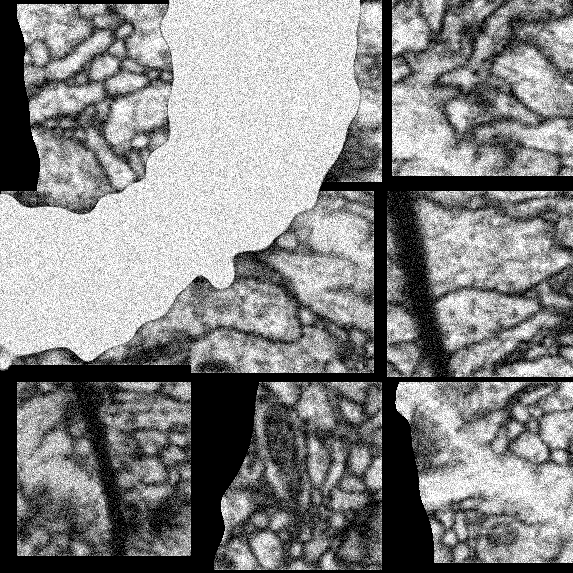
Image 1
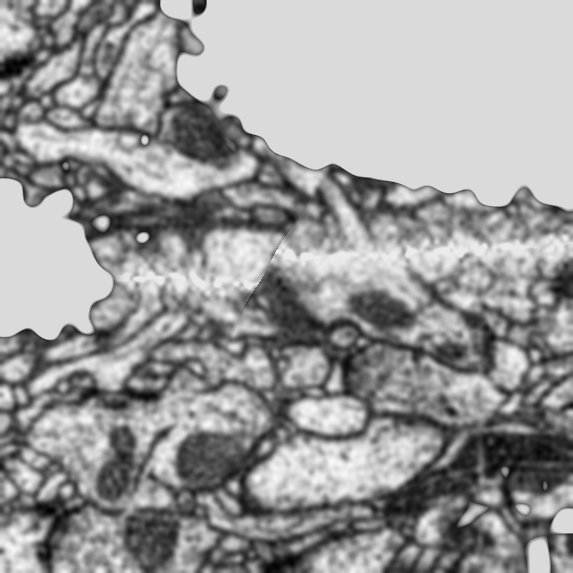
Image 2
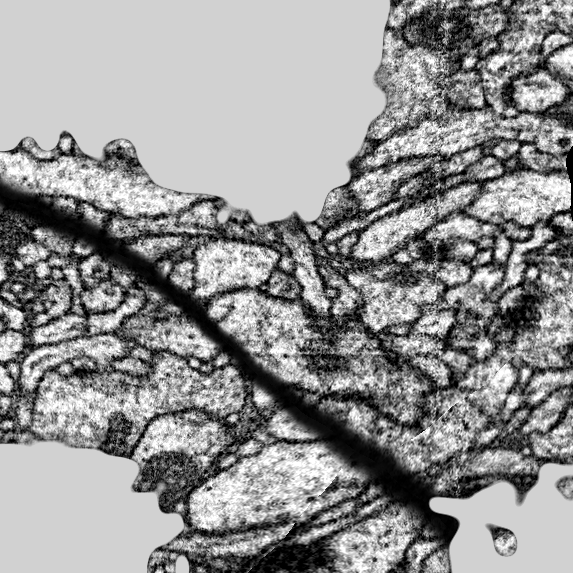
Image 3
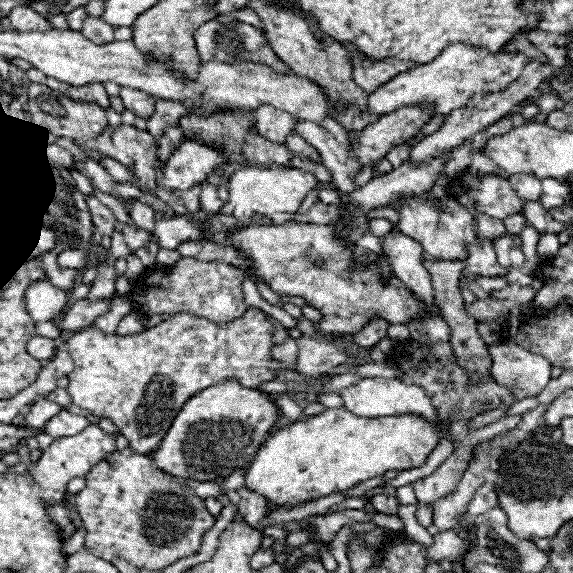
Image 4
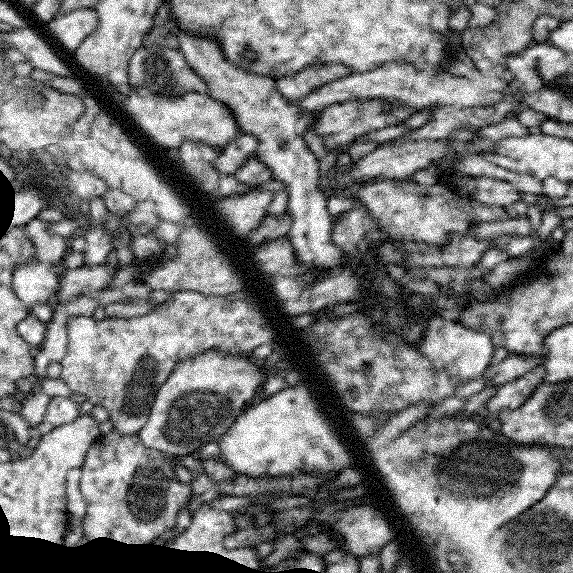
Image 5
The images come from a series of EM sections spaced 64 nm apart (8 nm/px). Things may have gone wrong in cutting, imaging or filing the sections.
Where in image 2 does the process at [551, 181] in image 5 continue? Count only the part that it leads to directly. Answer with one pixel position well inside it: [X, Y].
[515, 266]

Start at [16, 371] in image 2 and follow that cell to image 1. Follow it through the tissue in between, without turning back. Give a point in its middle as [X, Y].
[272, 555]

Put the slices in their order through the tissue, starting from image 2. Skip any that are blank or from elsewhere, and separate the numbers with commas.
2, 3, 5, 4, 1

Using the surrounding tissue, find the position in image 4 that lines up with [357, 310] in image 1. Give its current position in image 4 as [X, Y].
[304, 277]

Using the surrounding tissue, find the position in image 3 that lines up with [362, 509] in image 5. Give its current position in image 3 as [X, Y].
[367, 532]

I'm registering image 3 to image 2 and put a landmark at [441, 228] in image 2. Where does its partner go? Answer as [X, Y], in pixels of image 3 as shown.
[421, 266]

